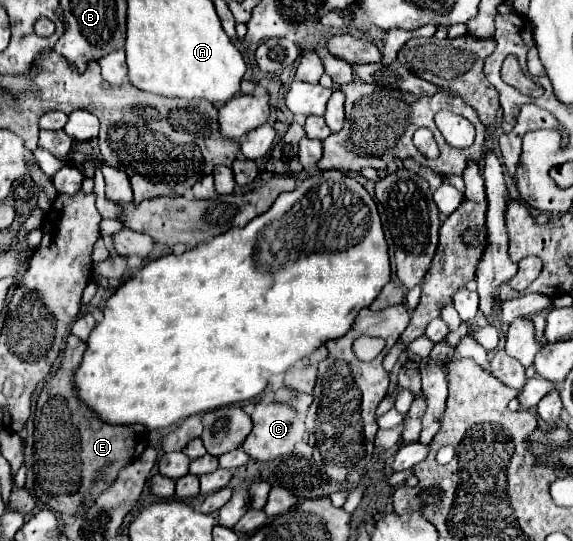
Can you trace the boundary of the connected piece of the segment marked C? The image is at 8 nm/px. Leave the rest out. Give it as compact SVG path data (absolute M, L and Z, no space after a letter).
M257 402L251 418L253 418L253 430L243 442L243 448L251 458L261 460L261 462L275 460L277 456L283 456L283 454L291 454L295 444L303 438L307 430L305 420L295 412L295 408L291 408L289 404L281 404L281 402L271 402L271 404Z

